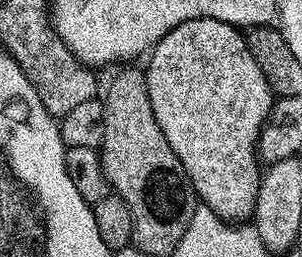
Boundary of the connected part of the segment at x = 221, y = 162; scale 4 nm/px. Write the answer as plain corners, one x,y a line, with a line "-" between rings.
215,18
188,20
184,24
172,28
172,32
165,34
149,51
149,58
150,63
144,66
144,73
148,84
148,100
152,104
152,112
156,112
156,124
160,124
160,132
164,132
164,136
168,139
168,144
172,144
172,152
176,152
180,164
184,164
184,172
194,186
197,201
201,205
212,208
212,212
216,212
216,216
220,216
226,222
245,223
253,215
256,192
262,179
258,156
258,137
266,118
270,114
270,108
276,101
268,80
264,80
264,72
260,72
260,64
256,64
256,60
252,60
252,52
248,52
245,33
239,27
227,22
221,22

